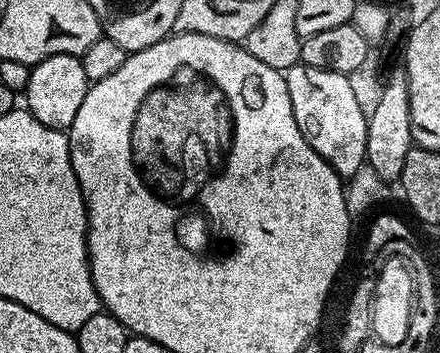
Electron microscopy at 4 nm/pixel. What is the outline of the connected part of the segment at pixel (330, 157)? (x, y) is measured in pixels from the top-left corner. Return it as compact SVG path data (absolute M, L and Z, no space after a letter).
M300 61L285 73L287 81L287 101L293 109L295 129L309 141L309 145L327 162L340 177L350 177L365 165L367 158L367 116L361 113L357 100L353 97L348 76L333 73L329 69L313 69Z

